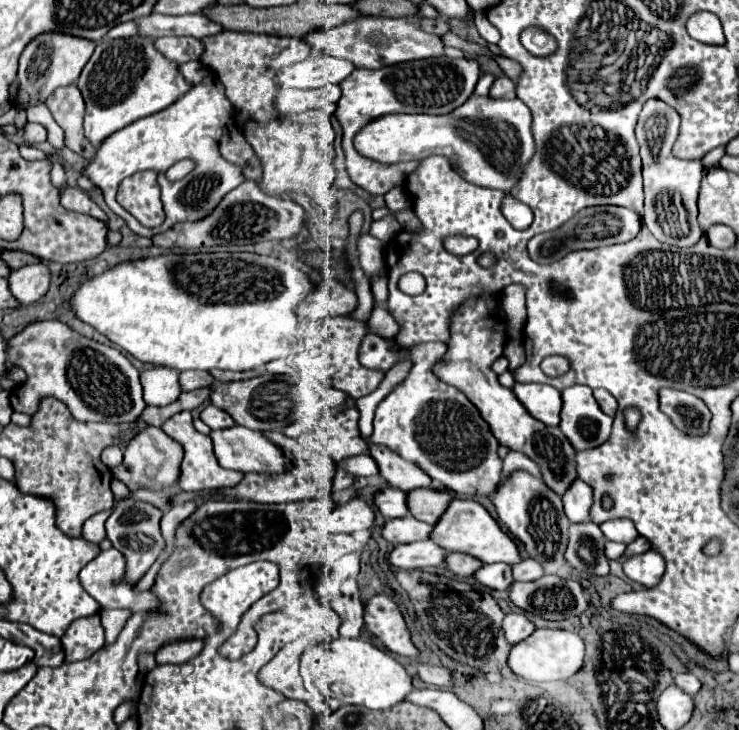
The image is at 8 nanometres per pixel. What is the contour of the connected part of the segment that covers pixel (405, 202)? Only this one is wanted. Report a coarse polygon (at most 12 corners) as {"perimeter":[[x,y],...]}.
{"perimeter":[[402,188],[384,196],[387,207],[397,213],[412,204]]}

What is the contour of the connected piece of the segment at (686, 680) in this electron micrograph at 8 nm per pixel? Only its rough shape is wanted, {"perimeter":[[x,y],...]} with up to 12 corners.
{"perimeter":[[692,673],[676,675],[674,683],[690,695],[702,687],[700,679]]}

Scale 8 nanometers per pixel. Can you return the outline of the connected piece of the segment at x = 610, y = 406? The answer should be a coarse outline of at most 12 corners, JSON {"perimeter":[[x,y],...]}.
{"perimeter":[[594,389],[602,411],[614,417],[616,399],[606,389]]}

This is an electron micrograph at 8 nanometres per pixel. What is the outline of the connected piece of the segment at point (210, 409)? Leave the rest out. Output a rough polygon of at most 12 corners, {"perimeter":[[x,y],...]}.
{"perimeter":[[206,405],[200,413],[210,429],[236,425],[226,411]]}

